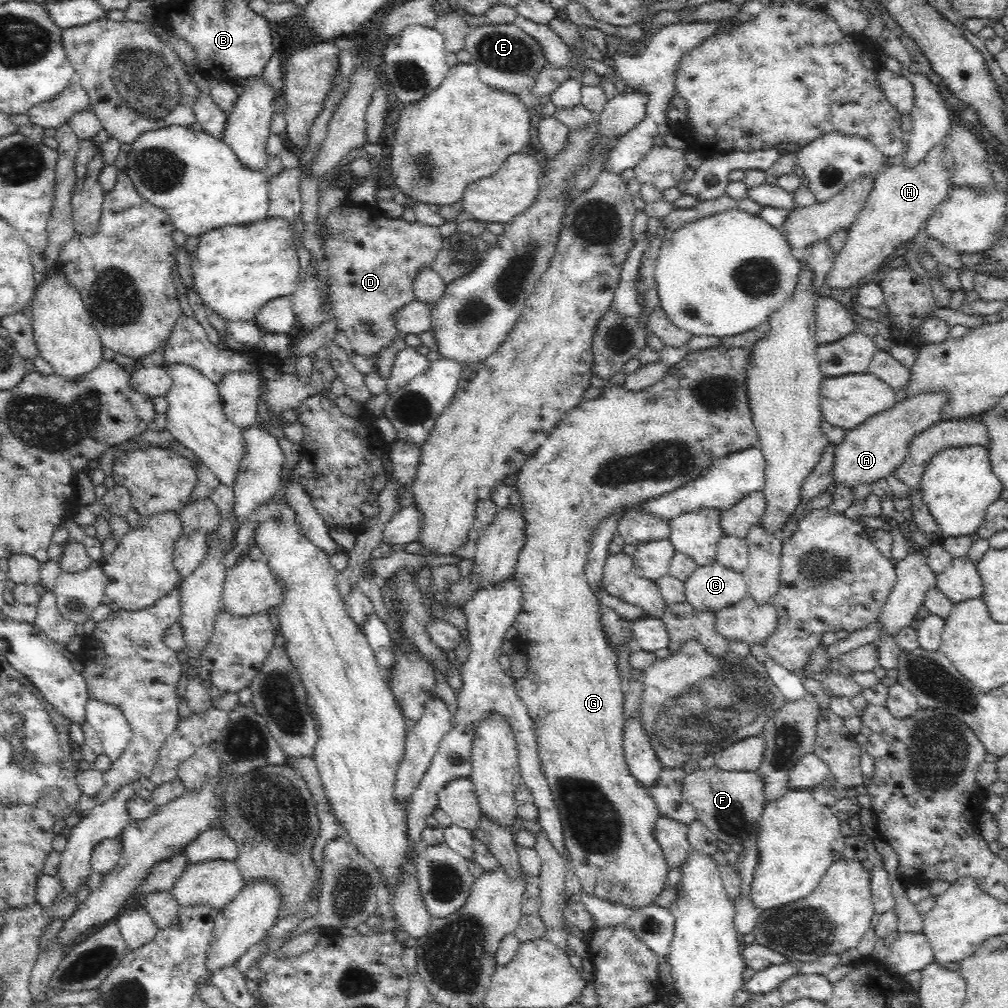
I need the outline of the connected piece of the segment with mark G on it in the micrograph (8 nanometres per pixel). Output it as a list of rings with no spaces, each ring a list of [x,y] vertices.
[[[720,344],[706,350],[686,353],[684,358],[669,368],[662,380],[656,384],[651,384],[648,388],[643,388],[641,391],[634,392],[622,385],[608,383],[601,388],[598,398],[586,400],[585,396],[582,396],[582,400],[578,400],[580,404],[568,412],[566,416],[562,416],[562,420],[550,430],[546,440],[542,440],[542,444],[534,450],[536,454],[530,452],[532,458],[528,458],[528,462],[520,468],[520,474],[516,476],[516,489],[520,490],[520,496],[522,496],[522,511],[520,513],[524,519],[524,538],[523,546],[519,550],[518,562],[514,566],[513,576],[515,580],[511,583],[520,589],[522,600],[519,601],[519,612],[513,624],[518,634],[509,641],[507,649],[514,649],[521,652],[522,656],[526,656],[526,674],[522,678],[515,679],[513,685],[518,698],[526,705],[533,724],[534,738],[538,743],[538,756],[561,816],[564,840],[571,858],[569,866],[574,870],[576,878],[581,884],[580,892],[628,908],[644,908],[644,906],[654,905],[656,896],[665,890],[664,880],[666,880],[666,874],[669,870],[666,862],[664,862],[662,848],[658,846],[658,841],[654,838],[655,821],[660,817],[658,809],[650,796],[649,789],[646,789],[629,772],[625,761],[623,732],[626,721],[623,717],[624,693],[621,691],[621,680],[617,669],[618,655],[616,655],[616,649],[612,647],[612,643],[604,633],[604,625],[602,625],[600,613],[598,613],[597,597],[586,579],[585,566],[588,549],[598,524],[604,518],[608,518],[612,514],[622,514],[622,512],[636,508],[639,502],[643,504],[645,500],[660,498],[662,494],[686,486],[686,484],[699,478],[708,467],[712,466],[716,459],[758,446],[757,432],[748,406],[748,379],[746,378],[748,378],[750,358],[752,358],[751,349],[726,348]]]

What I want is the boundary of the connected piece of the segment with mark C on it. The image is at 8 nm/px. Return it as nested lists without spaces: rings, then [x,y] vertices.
[[[718,561],[710,565],[697,566],[685,581],[685,602],[691,604],[696,611],[710,608],[715,613],[718,609],[736,604],[747,596],[748,586],[744,581],[743,573],[730,569]]]

